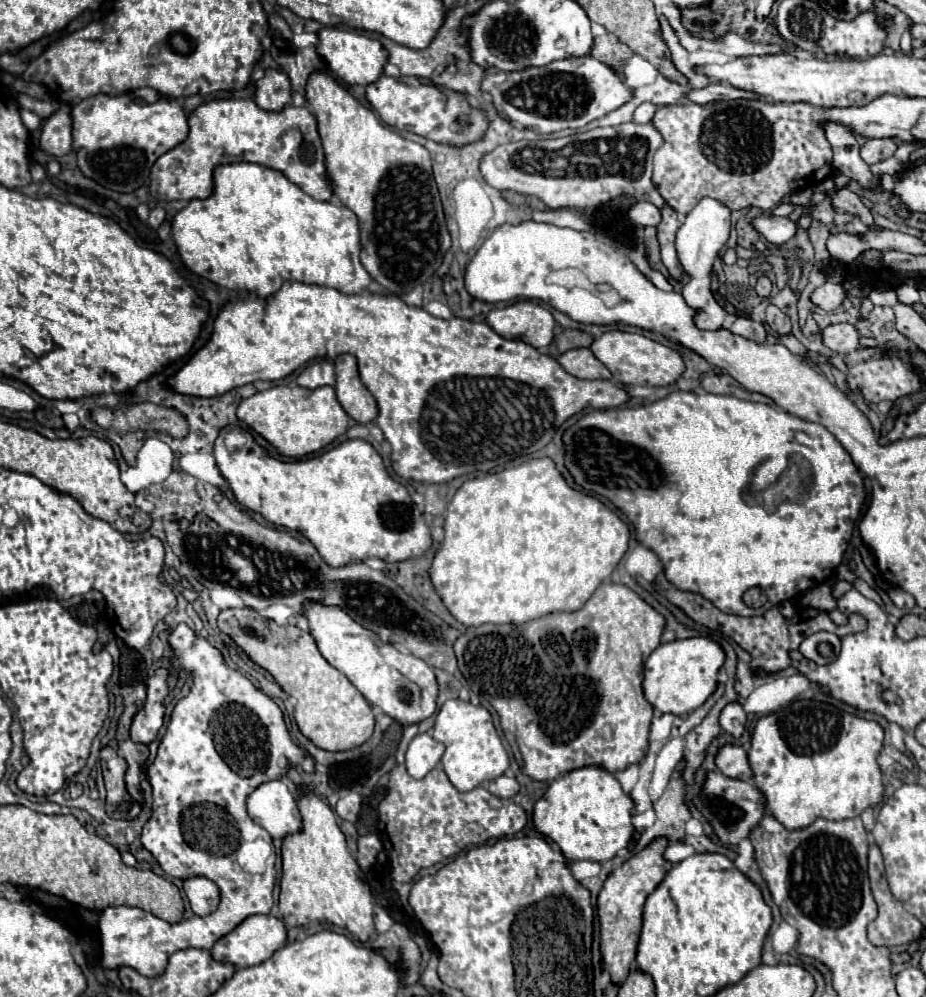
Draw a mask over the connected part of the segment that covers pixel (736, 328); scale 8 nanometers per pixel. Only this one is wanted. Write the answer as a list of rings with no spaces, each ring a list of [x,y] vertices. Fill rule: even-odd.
[[[737,317],[737,321],[731,325],[731,333],[741,335],[745,339],[751,339],[755,343],[765,343],[767,341],[767,331],[765,331],[763,323],[757,323],[757,321],[745,319],[745,317]]]

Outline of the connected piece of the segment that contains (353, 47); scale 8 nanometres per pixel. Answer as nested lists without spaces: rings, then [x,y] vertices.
[[[323,27],[317,33],[317,53],[325,59],[327,67],[347,85],[371,85],[375,83],[381,73],[383,73],[383,65],[387,61],[387,51],[383,49],[383,45],[377,39],[369,39],[365,35],[353,33],[353,31],[343,31],[337,27]]]

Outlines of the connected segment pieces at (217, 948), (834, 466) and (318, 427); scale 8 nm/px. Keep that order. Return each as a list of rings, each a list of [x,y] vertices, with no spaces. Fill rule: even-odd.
[[[253,915],[253,917],[247,917],[231,933],[227,933],[219,941],[215,941],[213,947],[209,949],[209,953],[215,961],[231,963],[233,967],[241,969],[241,967],[253,967],[253,965],[267,961],[285,941],[287,941],[287,931],[285,931],[285,925],[281,919],[277,919],[273,915]]]
[[[673,391],[665,399],[659,399],[655,403],[643,405],[643,407],[593,411],[593,413],[583,415],[577,423],[573,423],[571,427],[565,429],[563,445],[565,445],[565,467],[571,473],[573,481],[579,487],[593,491],[597,495],[603,495],[613,503],[614,508],[626,517],[630,525],[633,525],[637,541],[643,547],[653,549],[653,553],[661,559],[665,577],[675,587],[679,587],[683,591],[699,593],[705,599],[709,599],[719,611],[733,613],[733,615],[745,615],[745,617],[763,615],[767,609],[771,609],[787,599],[793,599],[795,595],[815,587],[817,583],[827,581],[833,575],[833,571],[837,569],[837,565],[843,561],[843,555],[845,555],[845,549],[847,549],[847,543],[849,543],[849,537],[851,537],[851,531],[855,525],[855,517],[859,517],[859,511],[865,501],[863,477],[861,477],[859,469],[855,467],[855,463],[851,461],[851,457],[843,449],[843,445],[823,425],[803,421],[803,419],[793,417],[785,411],[777,411],[769,405],[743,401],[743,399],[729,397],[729,395],[713,395],[713,393],[695,395],[689,391]],[[791,455],[799,455],[799,459],[807,459],[807,463],[811,463],[811,491],[807,491],[807,499],[799,499],[799,503],[779,503],[779,507],[775,507],[775,511],[767,511],[767,507],[759,507],[759,503],[749,505],[747,499],[743,499],[745,493],[763,491],[763,487],[767,487],[767,475],[783,475],[783,471],[787,471],[787,459],[791,459]],[[751,587],[761,587],[769,597],[769,601],[759,609],[751,609],[743,603],[743,593]]]
[[[299,385],[271,387],[245,399],[237,409],[237,417],[287,457],[305,457],[309,453],[315,453],[327,447],[335,437],[343,435],[349,427],[349,415],[339,405],[335,387],[329,385],[317,389],[305,389]]]

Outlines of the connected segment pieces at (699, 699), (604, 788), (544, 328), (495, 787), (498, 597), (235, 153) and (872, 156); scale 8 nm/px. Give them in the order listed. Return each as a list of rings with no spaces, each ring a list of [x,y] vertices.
[[[691,637],[659,645],[645,661],[643,693],[659,713],[687,715],[701,707],[717,687],[717,673],[725,661],[723,649],[705,637]]]
[[[583,767],[555,779],[547,793],[535,803],[533,825],[537,833],[559,845],[567,863],[573,861],[609,861],[625,849],[631,835],[633,801],[623,793],[615,775],[601,767]]]
[[[517,301],[503,309],[487,313],[485,323],[501,337],[513,341],[525,341],[535,349],[543,349],[553,339],[555,319],[553,315],[533,301]]]
[[[501,775],[501,777],[493,779],[493,781],[489,781],[487,789],[493,795],[501,797],[501,799],[511,799],[519,791],[519,783],[517,783],[517,779],[513,775]]]
[[[549,457],[543,459],[531,459],[519,467],[511,467],[505,469],[501,473],[493,473],[493,475],[485,475],[485,477],[477,477],[477,479],[469,479],[465,481],[459,491],[455,493],[455,497],[451,499],[449,507],[447,507],[447,515],[445,515],[445,539],[441,543],[441,547],[437,549],[433,563],[429,567],[429,575],[433,581],[433,587],[437,591],[437,595],[441,597],[443,605],[447,607],[447,611],[465,627],[479,627],[483,623],[495,623],[495,625],[523,625],[527,621],[545,617],[549,613],[555,611],[579,611],[585,601],[593,595],[593,591],[609,579],[611,571],[617,567],[617,563],[621,561],[621,557],[627,551],[627,543],[629,543],[629,527],[609,509],[605,507],[601,501],[587,497],[575,489],[571,489],[565,479],[561,477],[561,473],[555,469],[555,463]]]
[[[213,99],[191,111],[187,123],[187,139],[161,155],[151,167],[149,191],[155,199],[207,199],[213,169],[237,161],[277,169],[313,199],[331,199],[317,121],[307,107],[287,105],[281,111],[263,111],[253,99]]]
[[[871,139],[861,147],[861,159],[867,165],[873,165],[891,157],[895,151],[897,151],[895,139]]]

